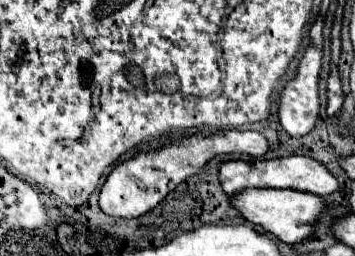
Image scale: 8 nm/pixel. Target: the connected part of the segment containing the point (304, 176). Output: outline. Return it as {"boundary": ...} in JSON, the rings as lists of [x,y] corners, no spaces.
{"boundary":[[[293,155],[293,157],[281,157],[281,159],[255,159],[255,161],[223,161],[219,165],[219,181],[227,195],[235,195],[249,187],[273,187],[273,189],[295,189],[313,193],[319,197],[331,195],[339,189],[337,179],[315,159]]]}

